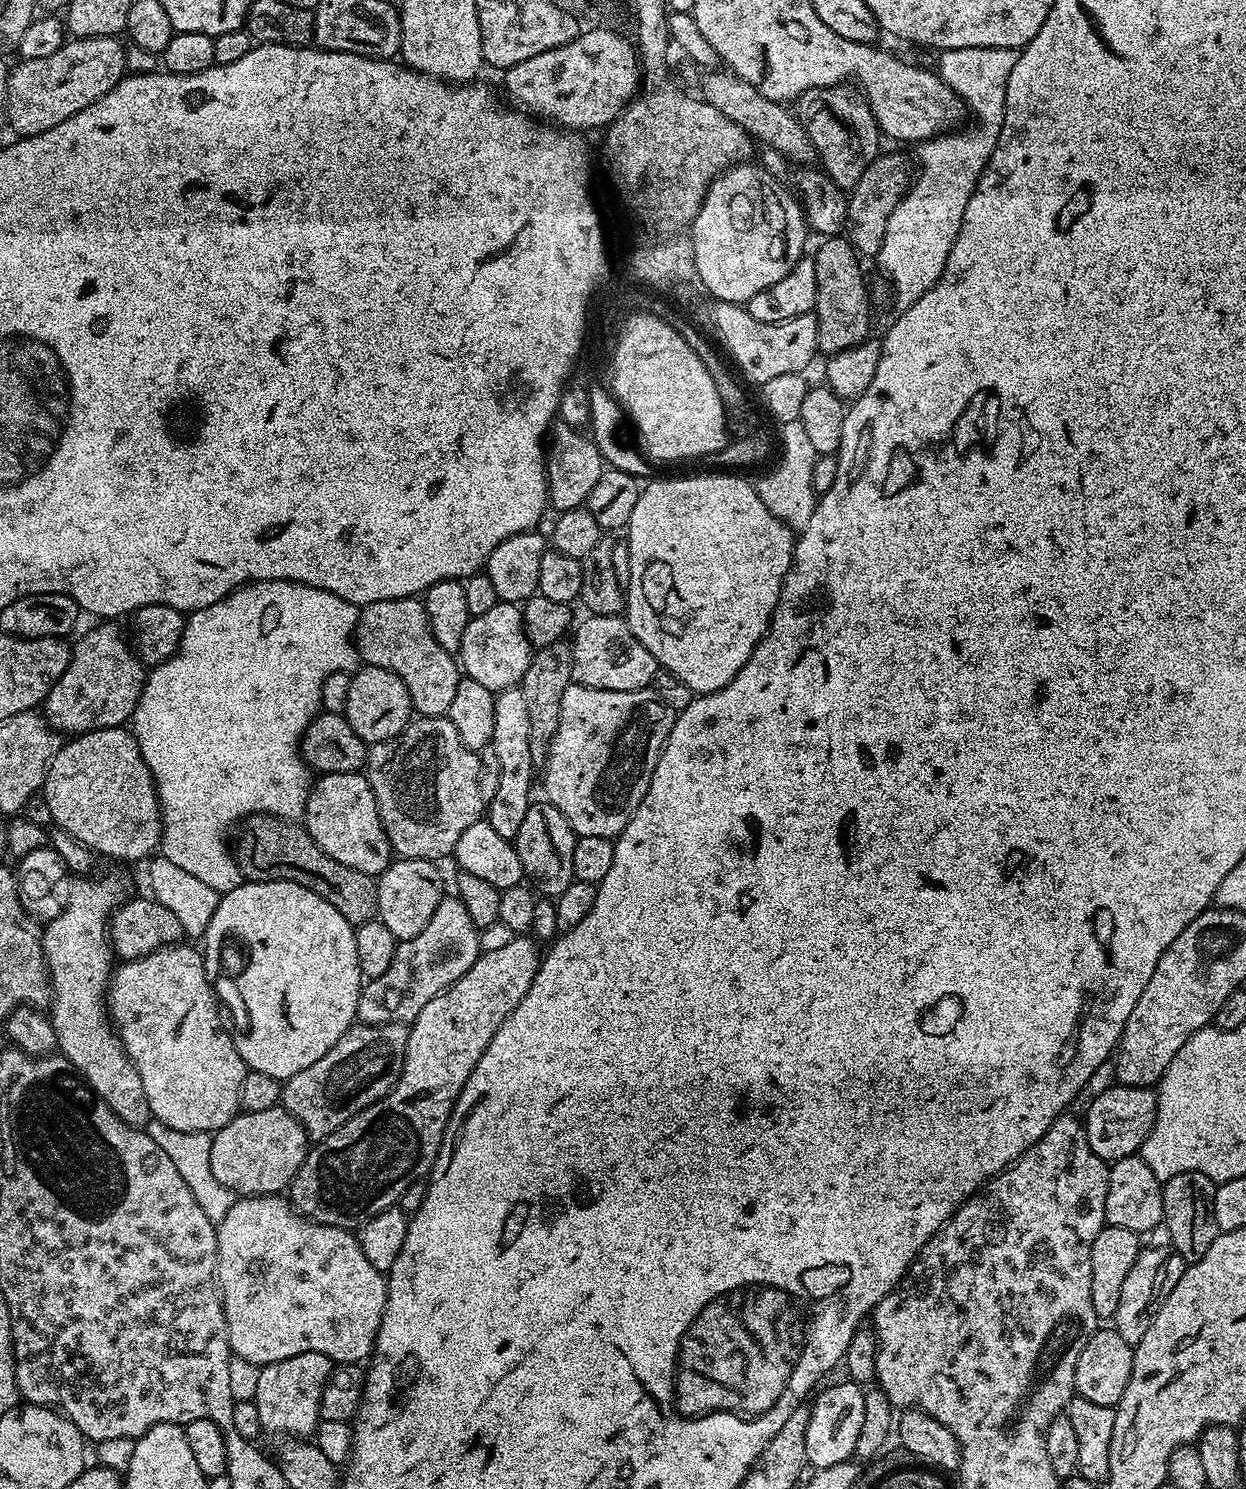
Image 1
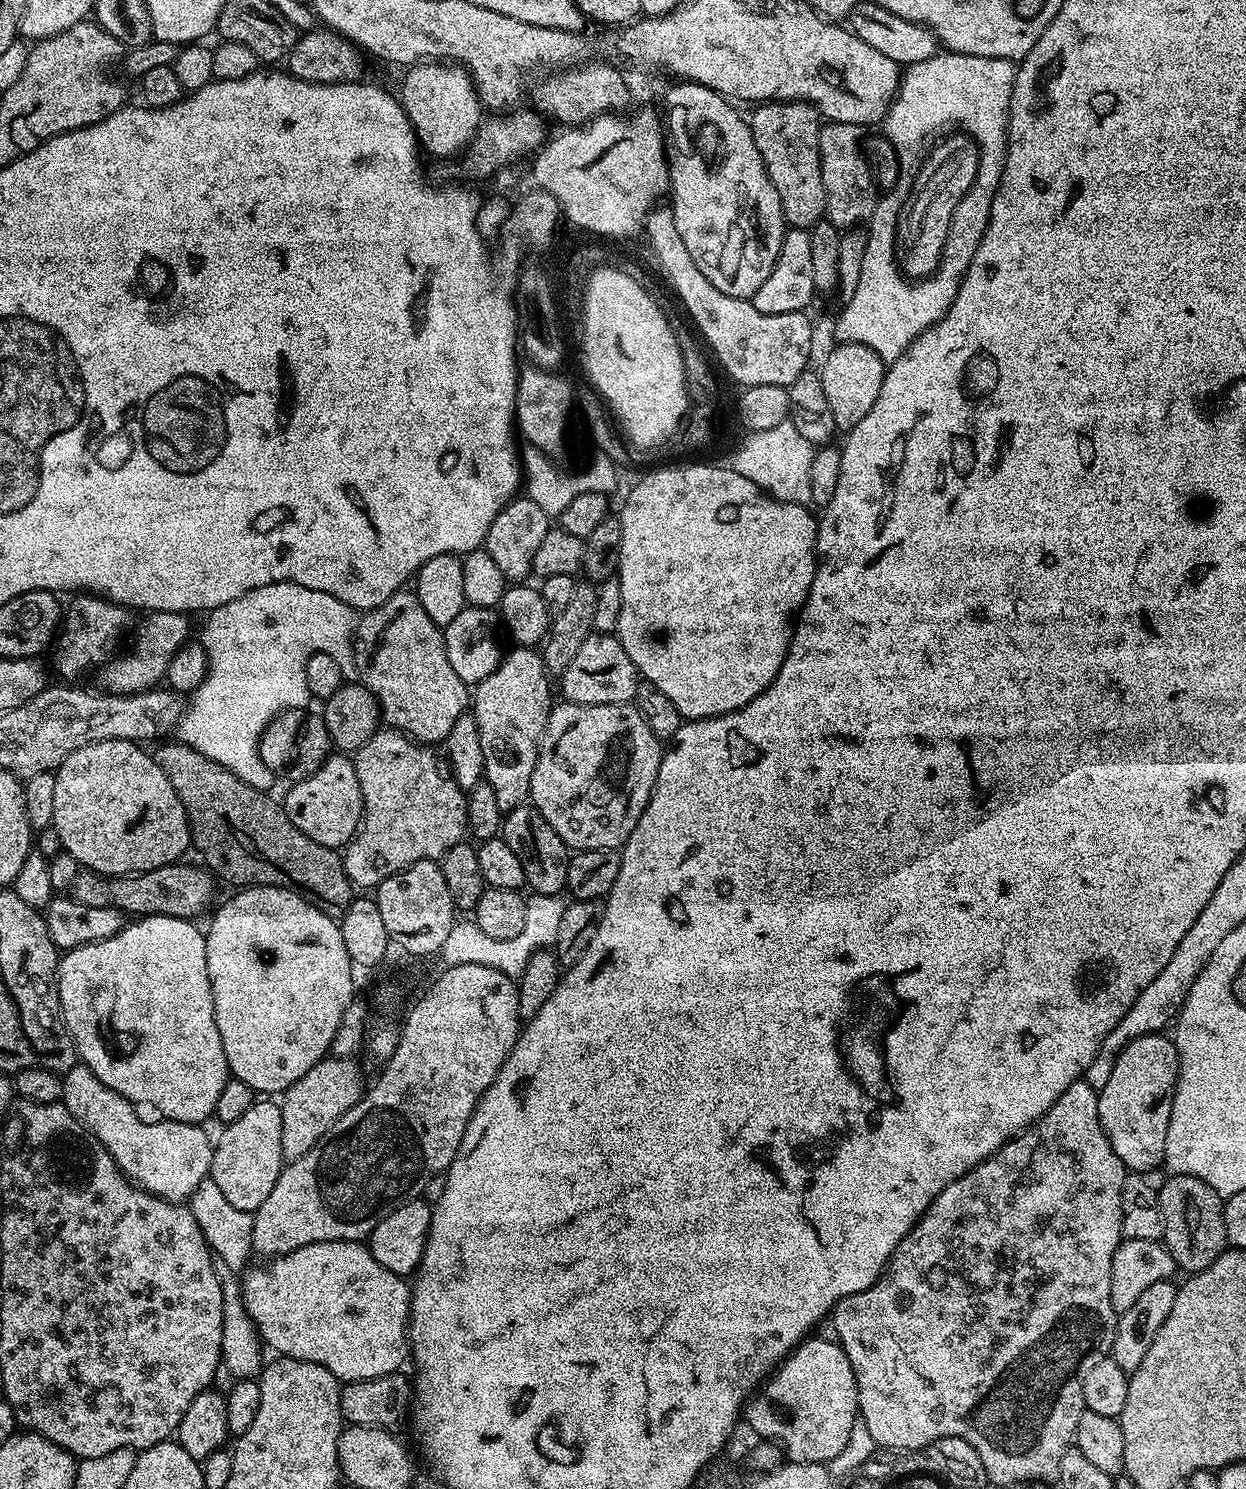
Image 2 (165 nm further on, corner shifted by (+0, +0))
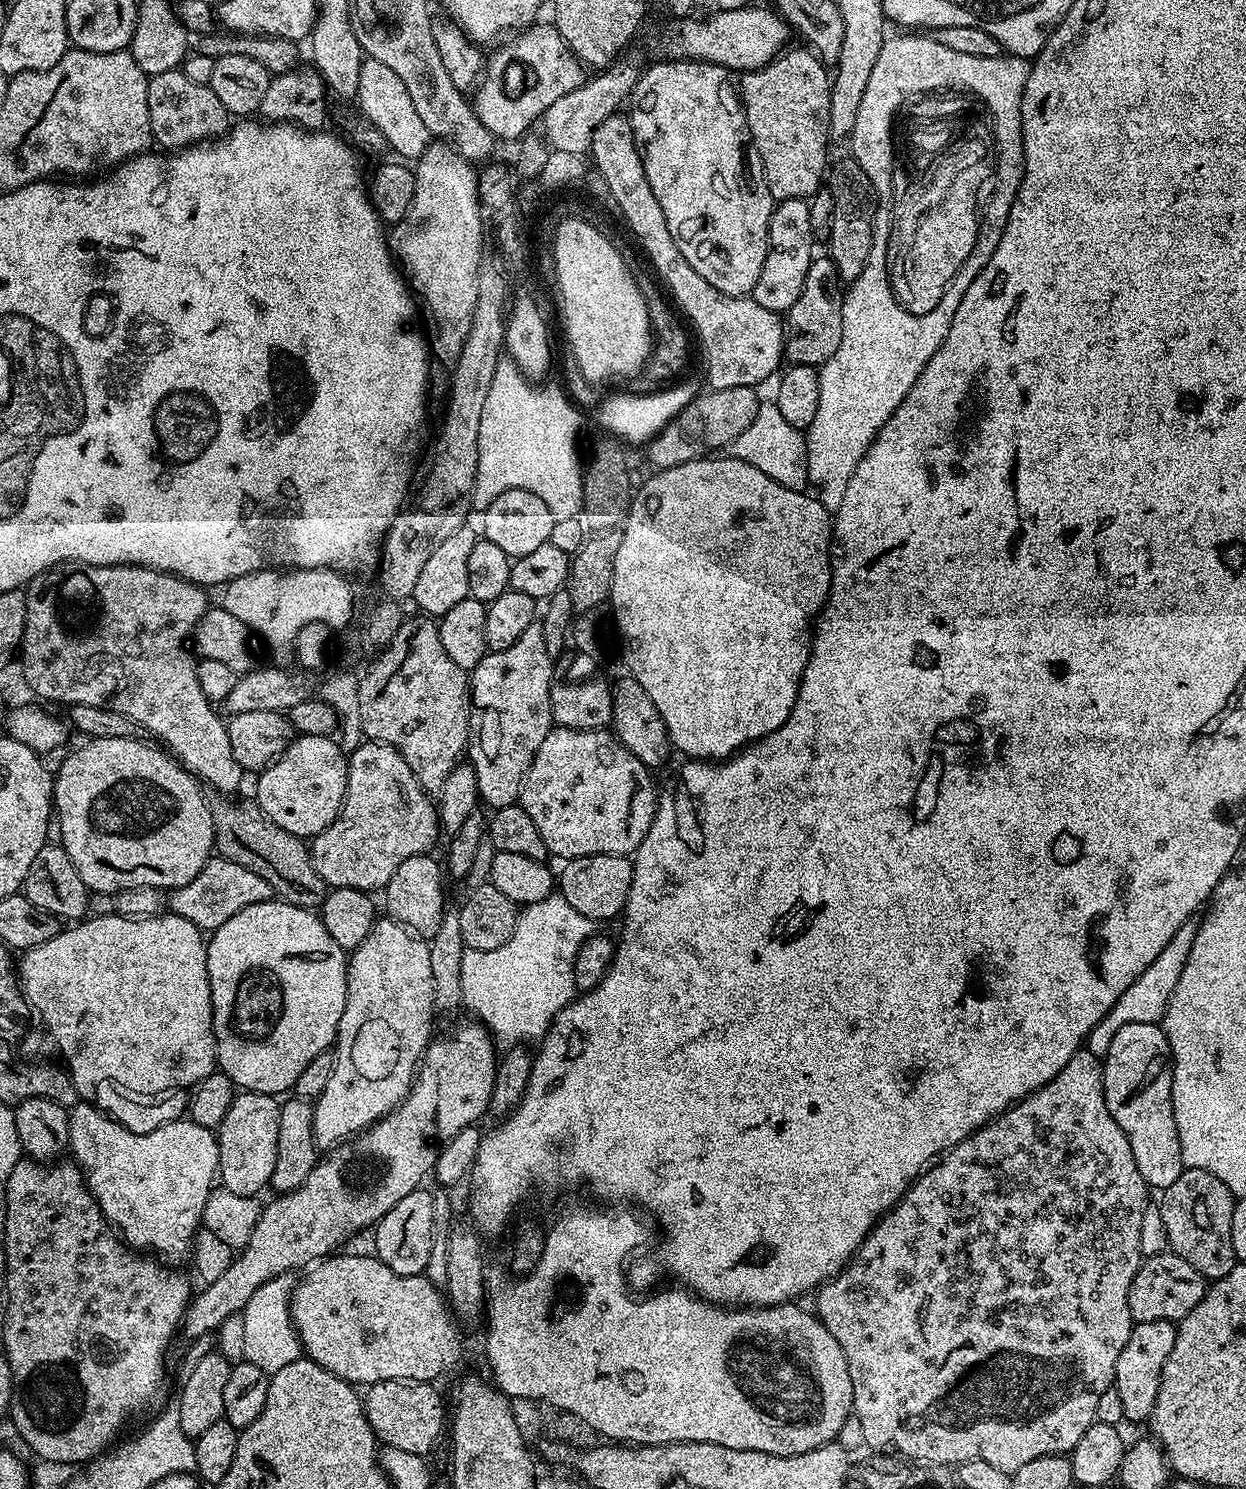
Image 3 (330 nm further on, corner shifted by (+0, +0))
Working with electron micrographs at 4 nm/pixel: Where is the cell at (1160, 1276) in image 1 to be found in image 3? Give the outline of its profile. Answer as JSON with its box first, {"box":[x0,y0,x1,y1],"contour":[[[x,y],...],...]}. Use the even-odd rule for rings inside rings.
{"box":[1112,1320,1177,1421],"contour":[[[1170,1320],[1142,1322],[1133,1327],[1126,1346],[1122,1346],[1122,1354],[1118,1354],[1118,1366],[1112,1383],[1122,1398],[1122,1414],[1125,1421],[1147,1421],[1151,1417],[1162,1382],[1162,1368],[1170,1358],[1170,1350],[1174,1350],[1176,1329],[1177,1325]]]}

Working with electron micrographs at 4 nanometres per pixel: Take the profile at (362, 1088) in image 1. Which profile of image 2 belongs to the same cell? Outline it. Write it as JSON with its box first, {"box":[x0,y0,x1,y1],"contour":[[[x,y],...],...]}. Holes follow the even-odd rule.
{"box":[279,1058,366,1162],"contour":[[[325,1058],[319,1060],[298,1082],[294,1082],[279,1097],[282,1114],[282,1154],[285,1161],[291,1162],[302,1158],[350,1110],[360,1101],[366,1091],[366,1080],[360,1077],[360,1068],[352,1058]]]}

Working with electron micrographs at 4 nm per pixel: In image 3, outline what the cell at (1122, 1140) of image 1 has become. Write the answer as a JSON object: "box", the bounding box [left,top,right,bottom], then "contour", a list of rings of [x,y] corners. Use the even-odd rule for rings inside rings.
{"box":[1102,1022,1184,1190],"contour":[[[1130,1022],[1123,1024],[1114,1034],[1108,1052],[1102,1058],[1104,1065],[1104,1101],[1118,1126],[1122,1126],[1122,1134],[1126,1134],[1126,1142],[1130,1142],[1130,1151],[1134,1154],[1134,1162],[1138,1165],[1138,1174],[1142,1174],[1145,1184],[1152,1190],[1163,1190],[1174,1186],[1184,1172],[1182,1162],[1182,1146],[1178,1142],[1178,1126],[1174,1122],[1174,1106],[1172,1105],[1172,1051],[1168,1039],[1160,1024],[1146,1022]]]}

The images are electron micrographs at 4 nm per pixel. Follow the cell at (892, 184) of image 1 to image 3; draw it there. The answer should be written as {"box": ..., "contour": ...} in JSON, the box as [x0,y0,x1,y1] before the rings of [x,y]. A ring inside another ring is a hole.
{"box":[784,255,846,365],"contour":[[[817,255],[810,262],[802,294],[798,302],[794,302],[794,306],[790,306],[790,310],[786,313],[786,324],[791,331],[787,333],[784,341],[784,354],[789,365],[824,364],[830,358],[830,354],[838,350],[842,342],[842,306],[846,288],[831,255],[823,255]],[[792,328],[796,332],[792,332]]]}

